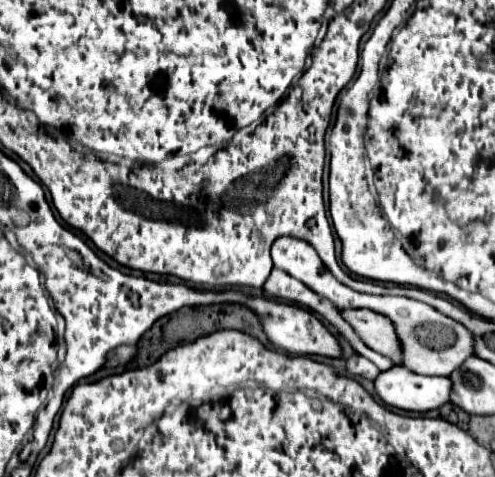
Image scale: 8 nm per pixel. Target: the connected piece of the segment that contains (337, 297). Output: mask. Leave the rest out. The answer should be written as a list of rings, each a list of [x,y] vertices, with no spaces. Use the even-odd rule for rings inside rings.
[[[277,238],[273,248],[271,248],[271,258],[273,258],[273,266],[287,272],[289,276],[301,280],[307,288],[311,288],[313,292],[317,292],[319,296],[325,296],[327,300],[331,300],[337,308],[369,308],[373,312],[383,314],[383,296],[371,296],[371,294],[361,294],[355,292],[351,288],[347,288],[345,284],[337,282],[333,278],[333,274],[323,266],[321,258],[317,256],[317,252],[311,248],[311,244],[307,244],[305,240],[297,240],[297,238]]]

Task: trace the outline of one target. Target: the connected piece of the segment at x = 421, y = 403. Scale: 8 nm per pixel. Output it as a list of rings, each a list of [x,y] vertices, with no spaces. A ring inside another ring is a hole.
[[[395,366],[379,372],[375,378],[375,392],[393,408],[407,412],[429,412],[449,402],[449,378],[445,376],[419,376],[407,368]]]

